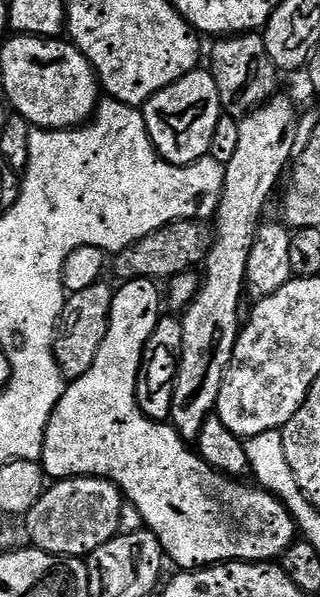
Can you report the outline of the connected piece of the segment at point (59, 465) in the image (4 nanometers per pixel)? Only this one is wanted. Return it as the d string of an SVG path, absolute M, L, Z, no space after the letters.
M130 279L121 282L119 286L112 296L106 341L102 341L102 349L98 349L94 365L90 365L82 377L71 380L65 386L64 395L48 422L42 456L45 476L52 481L73 476L108 479L120 488L127 502L137 507L144 518L145 528L156 534L164 547L165 556L171 562L173 559L177 568L199 569L233 561L279 560L284 550L298 539L296 521L284 508L284 502L275 499L259 485L231 479L214 470L191 446L186 445L171 422L157 421L142 413L136 400L138 369L142 365L146 341L150 341L162 318L162 291L150 279Z

